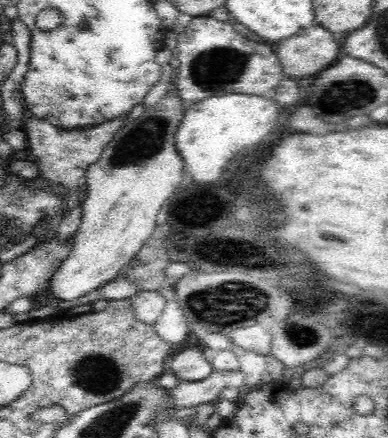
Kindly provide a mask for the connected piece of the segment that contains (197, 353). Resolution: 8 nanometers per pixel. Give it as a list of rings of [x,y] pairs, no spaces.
[[[190,348],[174,355],[170,367],[176,378],[186,382],[202,380],[214,371],[212,364],[205,360],[203,351],[198,348]]]

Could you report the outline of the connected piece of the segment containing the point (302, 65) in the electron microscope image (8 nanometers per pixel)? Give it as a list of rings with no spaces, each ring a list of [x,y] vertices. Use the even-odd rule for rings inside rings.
[[[319,24],[281,40],[274,45],[274,51],[283,73],[296,81],[324,70],[343,54],[332,32]]]

